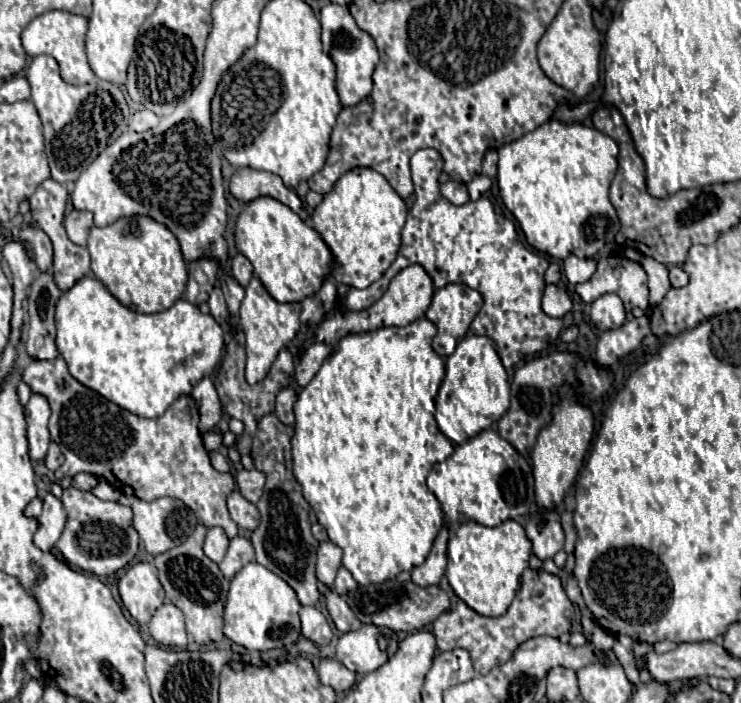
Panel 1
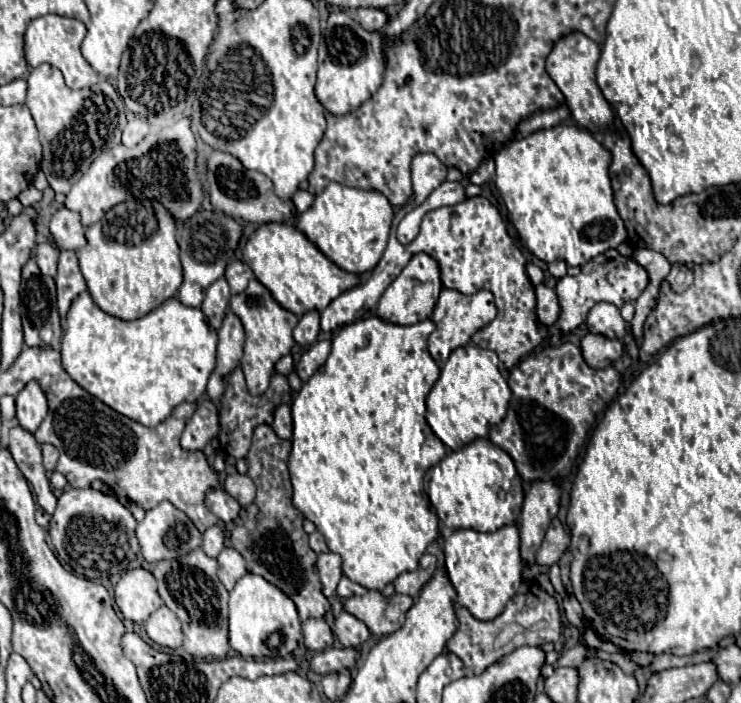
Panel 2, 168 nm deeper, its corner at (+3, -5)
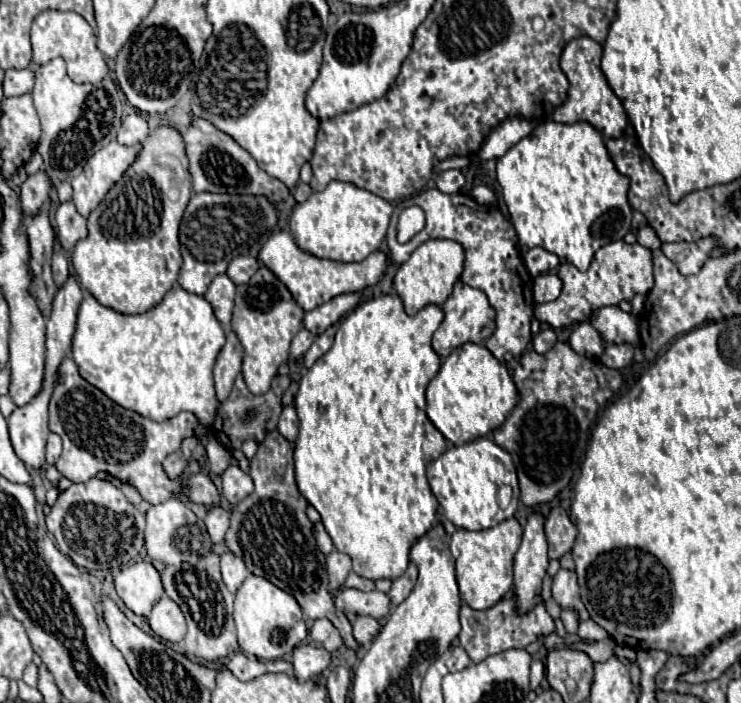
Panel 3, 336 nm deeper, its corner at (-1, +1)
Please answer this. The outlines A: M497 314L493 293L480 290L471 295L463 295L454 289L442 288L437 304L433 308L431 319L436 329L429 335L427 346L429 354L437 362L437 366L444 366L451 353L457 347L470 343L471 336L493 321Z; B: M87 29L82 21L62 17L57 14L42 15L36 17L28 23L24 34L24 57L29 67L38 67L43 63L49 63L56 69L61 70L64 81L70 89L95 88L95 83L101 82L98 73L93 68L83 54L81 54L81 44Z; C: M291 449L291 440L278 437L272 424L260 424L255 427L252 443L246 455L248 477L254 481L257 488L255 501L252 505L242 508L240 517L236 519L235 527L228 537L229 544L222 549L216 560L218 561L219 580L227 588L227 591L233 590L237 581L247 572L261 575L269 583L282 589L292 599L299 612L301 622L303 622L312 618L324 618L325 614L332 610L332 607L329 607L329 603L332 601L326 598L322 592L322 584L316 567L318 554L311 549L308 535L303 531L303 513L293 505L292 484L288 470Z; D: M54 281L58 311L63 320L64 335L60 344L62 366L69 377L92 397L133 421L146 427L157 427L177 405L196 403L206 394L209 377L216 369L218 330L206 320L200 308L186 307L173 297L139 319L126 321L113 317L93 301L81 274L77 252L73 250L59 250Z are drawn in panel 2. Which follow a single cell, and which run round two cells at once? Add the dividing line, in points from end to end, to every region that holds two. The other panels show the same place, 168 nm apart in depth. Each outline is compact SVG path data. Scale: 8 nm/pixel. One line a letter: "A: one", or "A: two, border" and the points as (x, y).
A: one
B: one
C: two, border (228, 544), (242, 556), (248, 571)
D: two, border (86, 290), (83, 290), (71, 302), (63, 320)

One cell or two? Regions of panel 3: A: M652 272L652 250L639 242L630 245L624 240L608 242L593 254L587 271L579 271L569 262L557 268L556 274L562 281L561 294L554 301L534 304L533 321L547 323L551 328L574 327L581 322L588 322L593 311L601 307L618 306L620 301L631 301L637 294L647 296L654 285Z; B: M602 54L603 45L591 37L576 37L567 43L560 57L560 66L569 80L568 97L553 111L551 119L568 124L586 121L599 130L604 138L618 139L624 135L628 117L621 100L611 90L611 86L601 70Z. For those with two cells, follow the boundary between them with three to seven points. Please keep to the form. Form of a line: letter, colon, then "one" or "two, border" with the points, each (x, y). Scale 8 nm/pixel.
A: one
B: one

